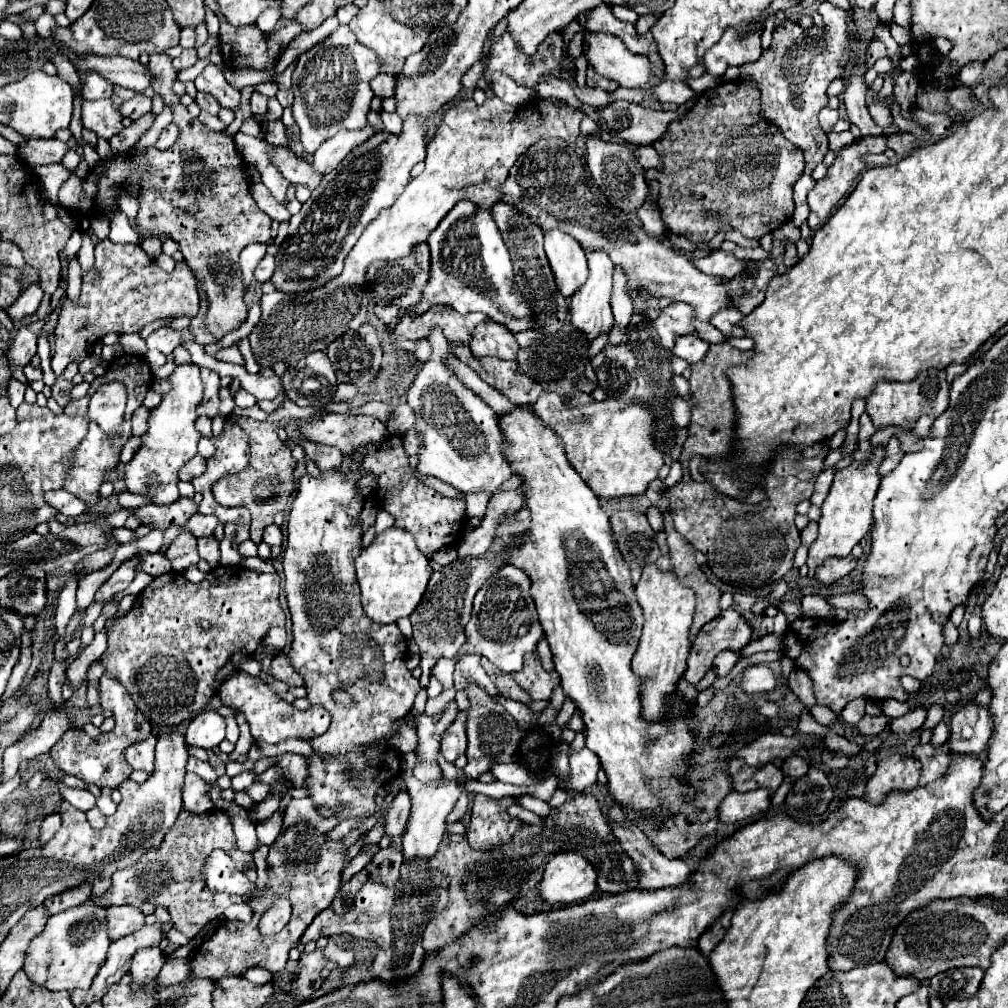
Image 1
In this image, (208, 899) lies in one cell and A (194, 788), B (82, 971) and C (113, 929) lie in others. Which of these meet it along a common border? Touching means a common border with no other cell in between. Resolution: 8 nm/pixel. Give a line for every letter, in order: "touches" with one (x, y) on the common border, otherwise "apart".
A: touches (197, 813)
B: touches (97, 905)
C: touches (123, 904)

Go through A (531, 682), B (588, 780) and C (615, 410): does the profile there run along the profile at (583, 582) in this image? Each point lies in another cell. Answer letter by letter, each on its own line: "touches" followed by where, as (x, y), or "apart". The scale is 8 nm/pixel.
A: touches (559, 676)
B: touches (595, 754)
C: touches (565, 451)

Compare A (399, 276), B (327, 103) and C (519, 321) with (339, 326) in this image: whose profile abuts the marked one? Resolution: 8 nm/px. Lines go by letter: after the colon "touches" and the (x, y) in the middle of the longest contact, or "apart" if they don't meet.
A: touches (385, 260)
B: apart
C: touches (452, 208)

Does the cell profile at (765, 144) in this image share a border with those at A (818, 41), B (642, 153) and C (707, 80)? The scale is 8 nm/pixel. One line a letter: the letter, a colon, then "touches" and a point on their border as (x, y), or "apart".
A: touches (794, 145)
B: touches (660, 160)
C: touches (708, 89)

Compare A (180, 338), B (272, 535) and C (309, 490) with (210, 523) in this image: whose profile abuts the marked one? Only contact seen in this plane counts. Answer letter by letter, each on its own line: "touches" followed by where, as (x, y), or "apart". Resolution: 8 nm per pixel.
A: apart
B: apart
C: apart

